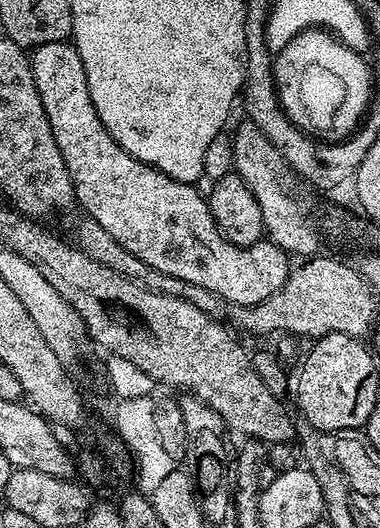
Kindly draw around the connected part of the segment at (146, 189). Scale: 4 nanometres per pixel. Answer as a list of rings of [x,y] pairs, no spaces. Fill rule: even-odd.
[[[72,41],[52,42],[36,47],[32,51],[31,61],[33,79],[39,88],[55,144],[59,144],[59,152],[63,152],[67,172],[73,181],[76,205],[81,205],[85,209],[82,211],[96,220],[103,232],[107,232],[124,250],[131,252],[131,256],[143,260],[143,264],[153,270],[175,276],[184,282],[199,284],[199,288],[207,288],[212,294],[234,306],[254,306],[267,300],[267,296],[275,296],[275,292],[283,288],[291,269],[291,262],[285,251],[268,240],[262,240],[253,246],[236,246],[228,242],[217,227],[206,195],[200,194],[194,183],[180,182],[159,172],[154,166],[135,160],[135,156],[128,154],[113,139],[111,132],[107,132],[103,120],[99,120],[99,112],[95,112],[95,104],[87,86],[85,65]]]

